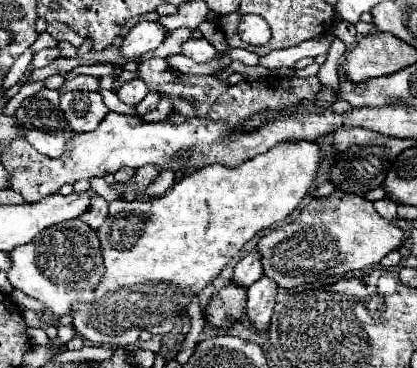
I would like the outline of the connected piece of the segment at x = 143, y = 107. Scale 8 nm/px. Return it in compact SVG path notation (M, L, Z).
M148 91L146 99L144 99L144 101L142 101L142 103L136 107L136 109L138 109L138 115L140 115L140 117L144 117L148 111L156 109L158 101L160 101L160 95L158 95L158 91Z

